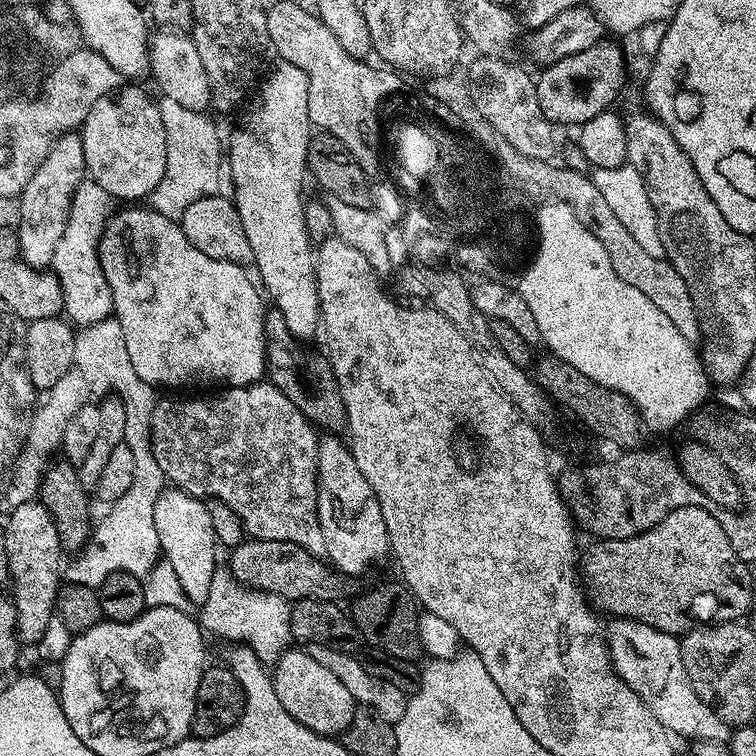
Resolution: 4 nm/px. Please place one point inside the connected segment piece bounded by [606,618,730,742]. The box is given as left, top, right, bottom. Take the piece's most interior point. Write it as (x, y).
(649, 660)

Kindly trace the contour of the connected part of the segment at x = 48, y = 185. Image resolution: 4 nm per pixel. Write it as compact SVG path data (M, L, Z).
M79 131L63 132L55 137L46 158L34 170L30 182L18 197L20 203L20 256L24 263L41 270L47 269L54 258L54 250L66 230L68 211L74 190L85 179L83 138Z

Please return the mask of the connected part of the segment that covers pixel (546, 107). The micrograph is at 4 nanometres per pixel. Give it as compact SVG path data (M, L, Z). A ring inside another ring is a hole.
M605 38L578 54L549 64L541 76L535 77L542 114L553 126L579 126L613 107L612 102L624 82L624 52L610 40Z

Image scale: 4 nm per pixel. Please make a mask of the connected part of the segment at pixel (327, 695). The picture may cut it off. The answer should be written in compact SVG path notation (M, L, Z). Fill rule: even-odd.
M289 650L280 655L275 661L271 673L274 694L278 694L278 702L286 709L290 718L297 720L302 726L314 730L319 736L339 737L350 726L350 718L358 707L356 699L342 686L342 681L326 666L314 662L306 650ZM276 668L276 672L275 672Z

